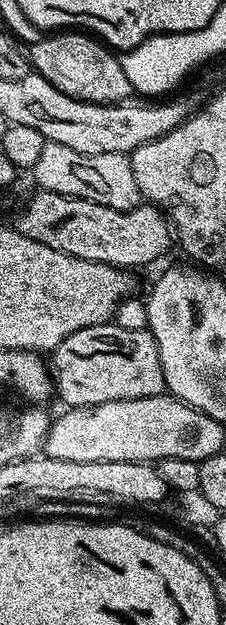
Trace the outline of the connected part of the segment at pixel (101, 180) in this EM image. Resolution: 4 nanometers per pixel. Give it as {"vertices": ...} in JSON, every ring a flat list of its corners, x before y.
{"vertices":[[45,141,34,177,40,190,106,204,106,208,132,210,142,202,140,189,134,181,132,160,126,154,83,154,66,148,66,144]]}

